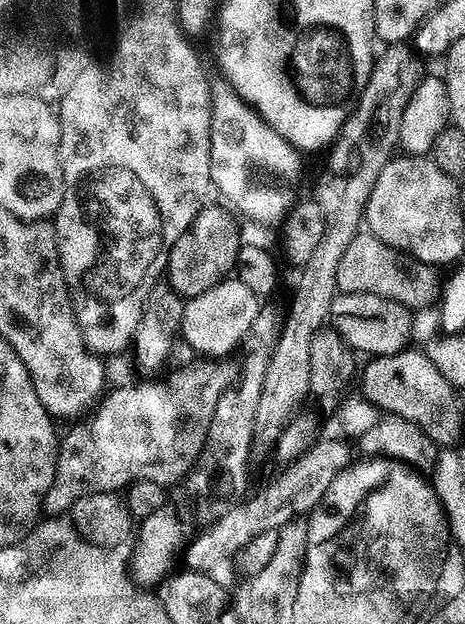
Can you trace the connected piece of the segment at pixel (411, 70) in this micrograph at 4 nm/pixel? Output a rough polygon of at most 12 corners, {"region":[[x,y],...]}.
{"region":[[408,45],[376,55],[317,190],[325,235],[300,271],[256,427],[276,439],[310,397],[311,340],[339,260],[395,157],[423,71]]}

